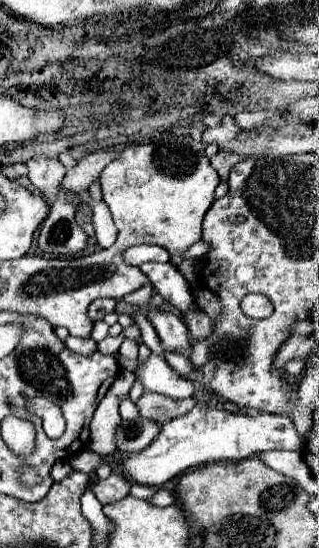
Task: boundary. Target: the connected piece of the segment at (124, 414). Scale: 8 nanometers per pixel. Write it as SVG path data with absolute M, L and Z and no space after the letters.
M128 396L122 398L122 402L120 402L120 416L122 420L128 420L128 422L138 418L138 408L136 408L134 402L128 400Z

